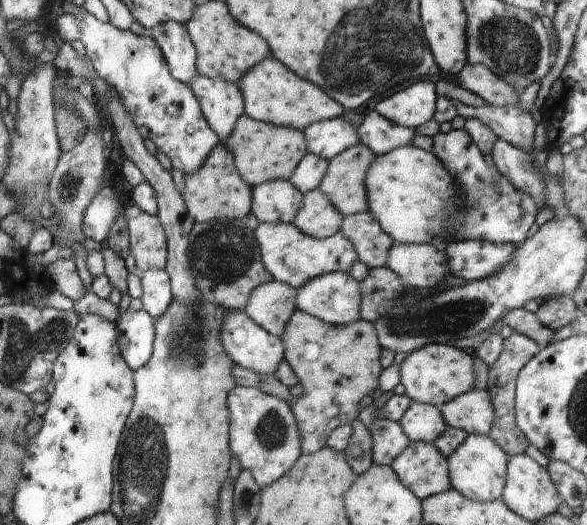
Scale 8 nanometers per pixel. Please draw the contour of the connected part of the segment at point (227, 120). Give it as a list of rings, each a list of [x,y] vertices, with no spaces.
[[[200,75],[190,85],[193,86],[194,93],[199,97],[202,109],[209,119],[211,129],[217,133],[220,142],[228,140],[235,131],[238,119],[245,113],[244,94],[237,83],[227,82],[218,78],[211,78]]]

